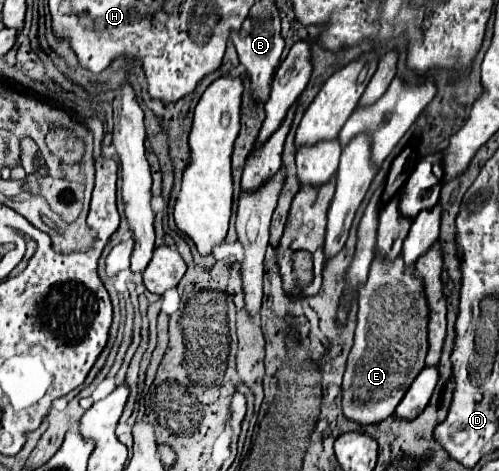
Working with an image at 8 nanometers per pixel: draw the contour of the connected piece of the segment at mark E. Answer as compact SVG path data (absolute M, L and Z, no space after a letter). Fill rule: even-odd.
M401 256L395 262L375 260L369 270L365 286L359 288L359 318L355 330L355 344L349 352L347 370L343 376L343 414L345 418L369 426L379 424L393 414L395 406L415 380L415 376L425 368L427 354L427 300L423 296L421 280L415 278L413 268L405 270Z

